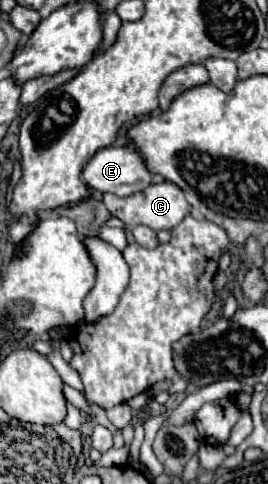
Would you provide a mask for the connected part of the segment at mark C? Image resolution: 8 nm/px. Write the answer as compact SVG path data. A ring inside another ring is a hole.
M172 182L150 184L144 192L130 194L126 198L118 198L114 194L104 194L104 204L112 216L120 218L128 226L144 224L144 226L150 226L152 230L172 230L176 224L182 222L182 218L186 214L190 214L190 204L186 202L184 192Z

